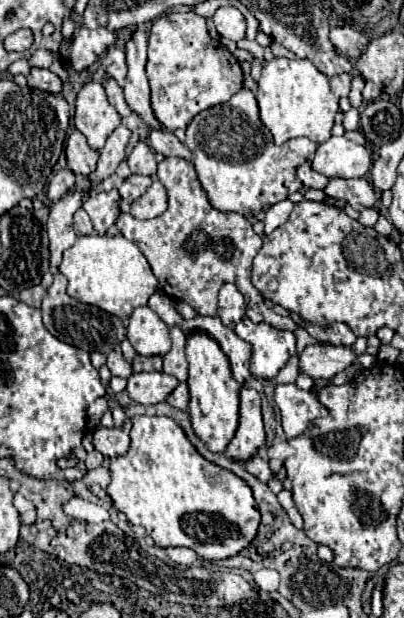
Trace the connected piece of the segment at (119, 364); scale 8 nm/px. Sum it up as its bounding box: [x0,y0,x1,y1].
[107,348,133,378]

